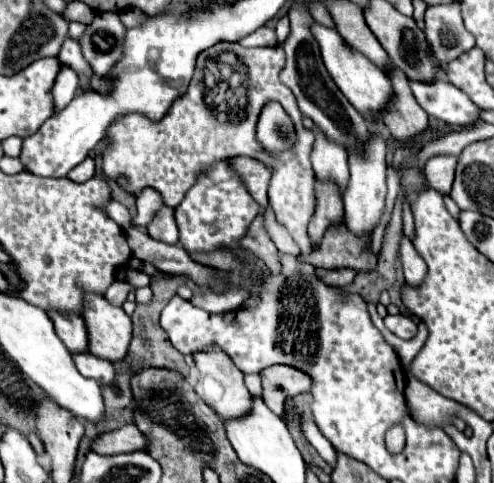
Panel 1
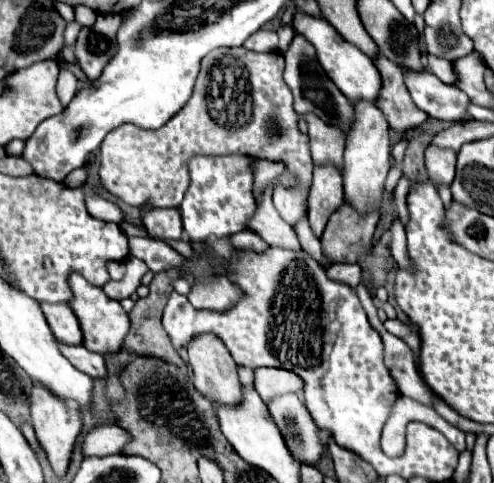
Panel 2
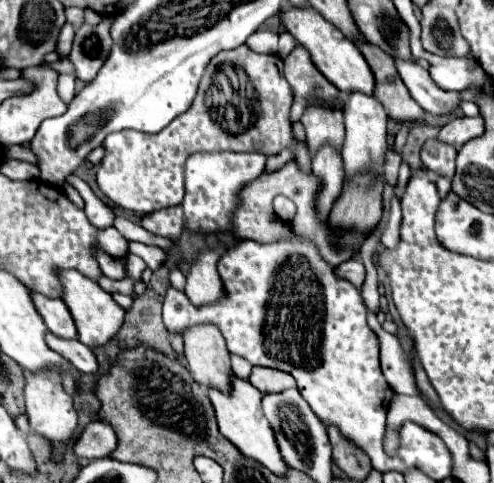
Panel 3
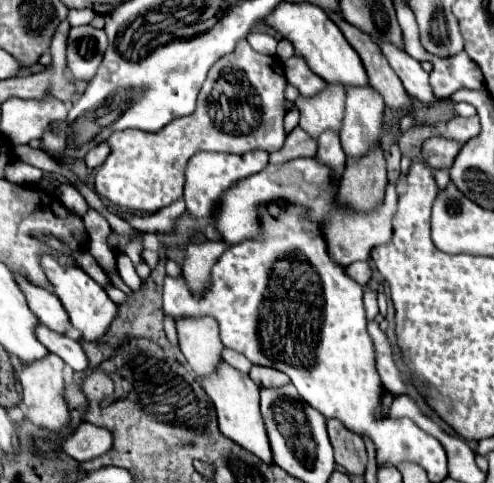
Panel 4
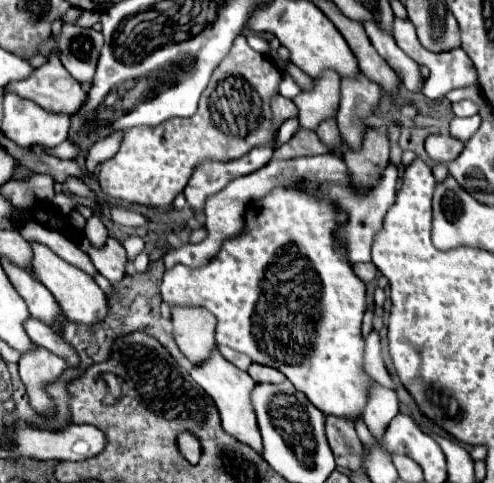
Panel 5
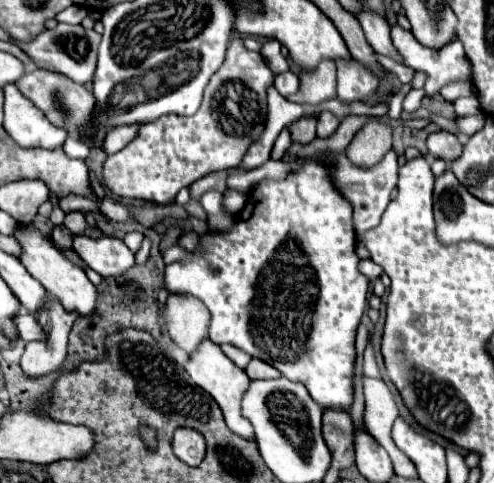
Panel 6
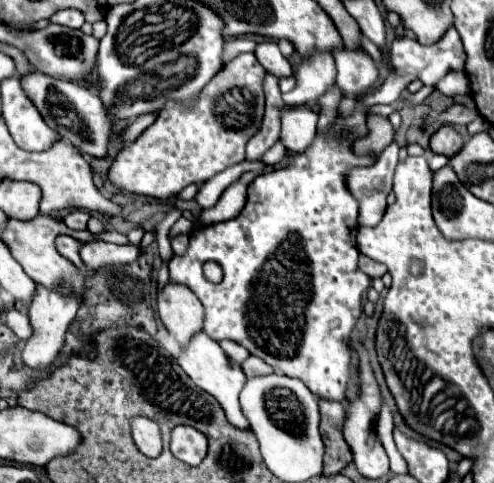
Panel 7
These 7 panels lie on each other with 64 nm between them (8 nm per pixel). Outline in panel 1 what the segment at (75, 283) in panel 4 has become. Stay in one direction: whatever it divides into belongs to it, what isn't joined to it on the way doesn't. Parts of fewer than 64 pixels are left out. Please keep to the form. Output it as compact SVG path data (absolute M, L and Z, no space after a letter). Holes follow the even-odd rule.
M86 294L84 320L88 326L90 354L108 360L124 360L132 340L132 320L122 308L112 306L104 296Z

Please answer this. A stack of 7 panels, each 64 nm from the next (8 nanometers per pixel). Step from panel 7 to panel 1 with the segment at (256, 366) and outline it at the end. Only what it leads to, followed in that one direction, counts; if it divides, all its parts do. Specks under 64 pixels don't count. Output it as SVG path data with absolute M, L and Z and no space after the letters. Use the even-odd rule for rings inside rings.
M274 364L262 370L262 386L264 386L264 400L267 406L281 419L284 417L284 402L288 396L296 396L300 392L308 392L312 386L312 378L298 368L288 368L286 364Z

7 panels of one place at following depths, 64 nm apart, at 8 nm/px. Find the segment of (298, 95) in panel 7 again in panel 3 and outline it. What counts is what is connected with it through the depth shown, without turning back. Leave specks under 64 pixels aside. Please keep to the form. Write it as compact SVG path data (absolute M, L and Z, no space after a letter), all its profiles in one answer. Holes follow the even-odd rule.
M308 106L300 120L306 128L306 142L312 154L316 154L324 144L332 144L338 152L342 150L344 116L340 110L328 106Z

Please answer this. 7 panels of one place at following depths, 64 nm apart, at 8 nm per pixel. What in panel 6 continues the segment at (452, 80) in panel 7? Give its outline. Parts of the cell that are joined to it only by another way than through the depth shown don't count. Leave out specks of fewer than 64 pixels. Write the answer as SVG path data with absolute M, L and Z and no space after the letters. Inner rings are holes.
M454 82L454 84L450 84L448 88L442 88L442 92L440 92L446 100L450 100L450 102L454 102L454 100L458 100L458 98L462 98L462 96L474 96L474 86L472 84L464 84L464 82Z

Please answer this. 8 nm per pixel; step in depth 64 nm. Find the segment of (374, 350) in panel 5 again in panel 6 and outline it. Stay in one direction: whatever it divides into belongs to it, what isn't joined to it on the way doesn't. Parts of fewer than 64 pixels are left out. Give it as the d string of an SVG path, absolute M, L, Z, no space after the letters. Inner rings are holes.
M368 342L366 350L364 350L362 370L364 370L364 376L370 376L370 378L380 378L380 370L378 370L378 364L376 364L376 356L374 356L372 342Z

